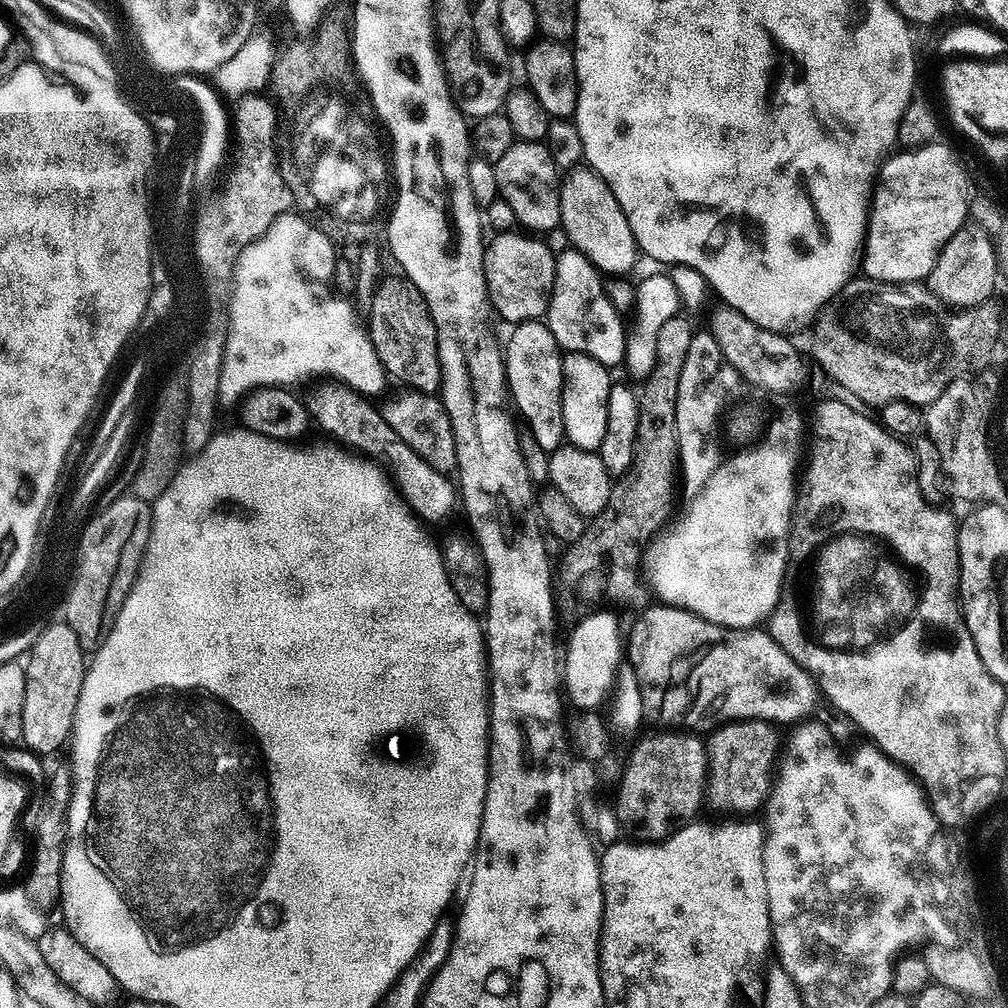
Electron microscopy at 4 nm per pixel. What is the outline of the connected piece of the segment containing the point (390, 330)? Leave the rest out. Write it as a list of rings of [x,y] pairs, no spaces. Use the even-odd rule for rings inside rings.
[[[392,274],[387,278],[389,280],[381,279],[376,286],[376,292],[372,295],[372,306],[370,311],[367,313],[368,322],[366,321],[366,331],[368,333],[369,338],[372,339],[372,345],[374,346],[374,350],[378,354],[378,358],[384,364],[385,373],[389,377],[392,376],[396,380],[401,380],[401,385],[407,386],[409,389],[418,391],[418,392],[430,392],[433,394],[439,393],[440,391],[440,359],[438,358],[438,338],[436,337],[436,327],[434,326],[434,322],[430,318],[430,314],[428,313],[428,304],[424,301],[424,296],[419,292],[413,285],[408,281],[408,279],[401,279],[399,275]]]

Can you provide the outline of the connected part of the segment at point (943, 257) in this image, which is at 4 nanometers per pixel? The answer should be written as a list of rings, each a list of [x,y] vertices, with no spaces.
[[[968,222],[954,233],[938,254],[938,262],[934,262],[934,270],[928,275],[926,287],[941,304],[963,310],[993,299],[996,280],[998,269],[992,238],[979,223]]]

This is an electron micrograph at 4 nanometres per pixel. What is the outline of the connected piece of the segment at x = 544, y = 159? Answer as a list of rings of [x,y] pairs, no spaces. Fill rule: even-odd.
[[[517,139],[494,161],[498,178],[499,199],[504,200],[514,210],[516,223],[521,229],[532,234],[547,234],[560,223],[561,173],[558,171],[547,143]]]

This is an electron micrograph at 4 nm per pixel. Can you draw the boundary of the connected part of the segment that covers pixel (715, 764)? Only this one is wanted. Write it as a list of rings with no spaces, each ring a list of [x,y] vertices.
[[[734,720],[731,724],[722,724],[719,728],[715,729],[707,737],[706,740],[706,804],[713,808],[716,812],[740,812],[736,814],[752,814],[752,812],[761,807],[764,801],[767,799],[767,795],[770,791],[770,783],[774,774],[774,759],[778,752],[778,744],[776,748],[776,732],[777,729],[773,727],[767,720]]]

